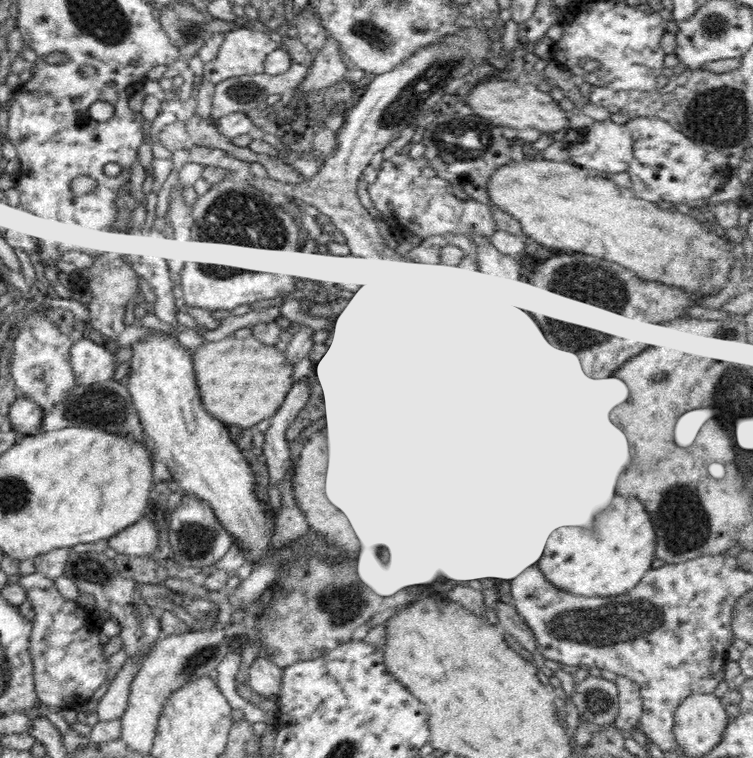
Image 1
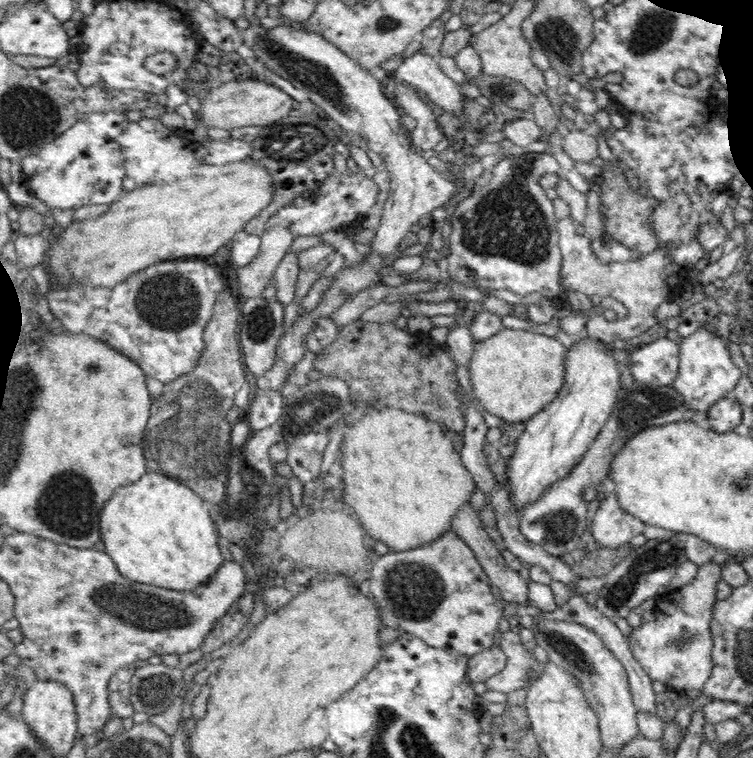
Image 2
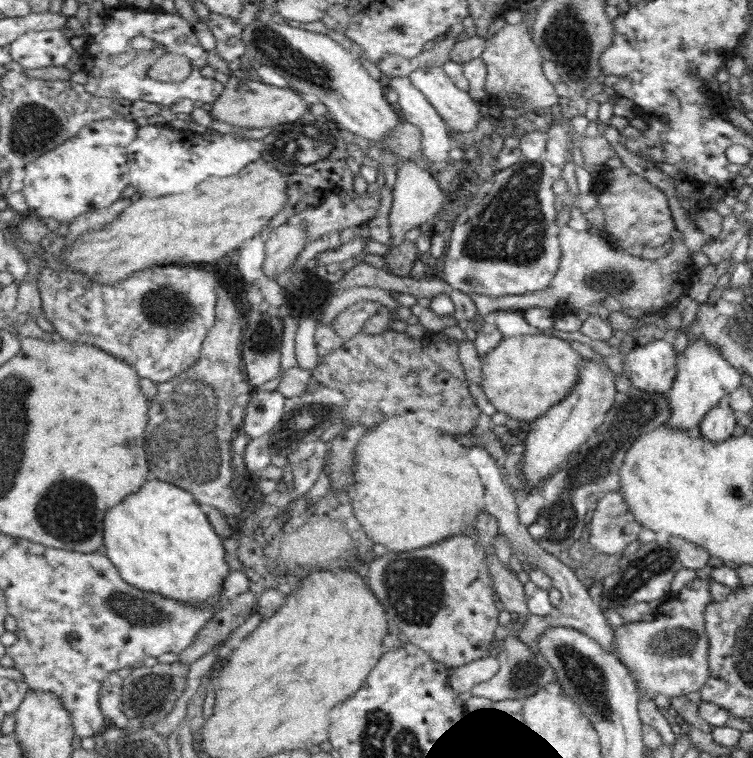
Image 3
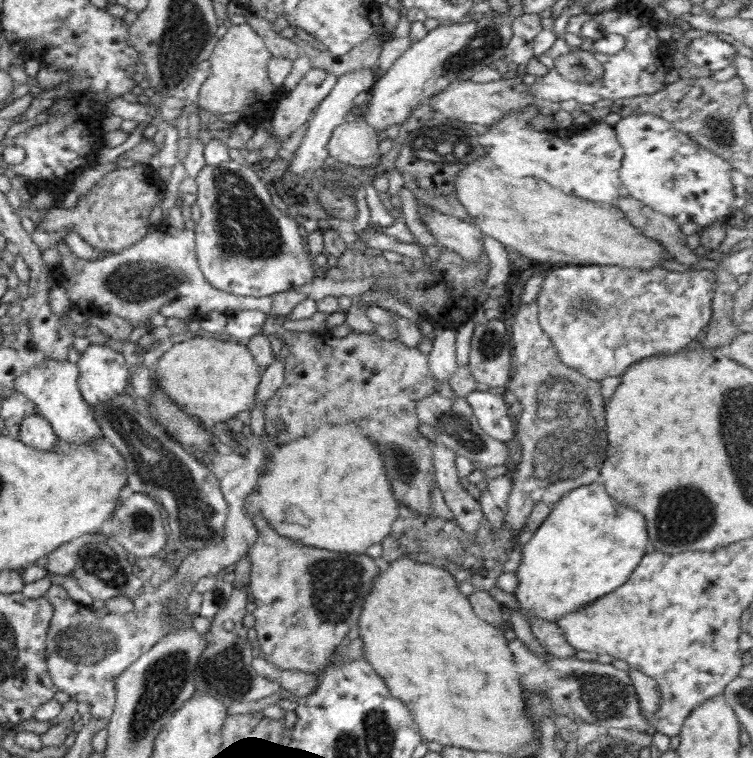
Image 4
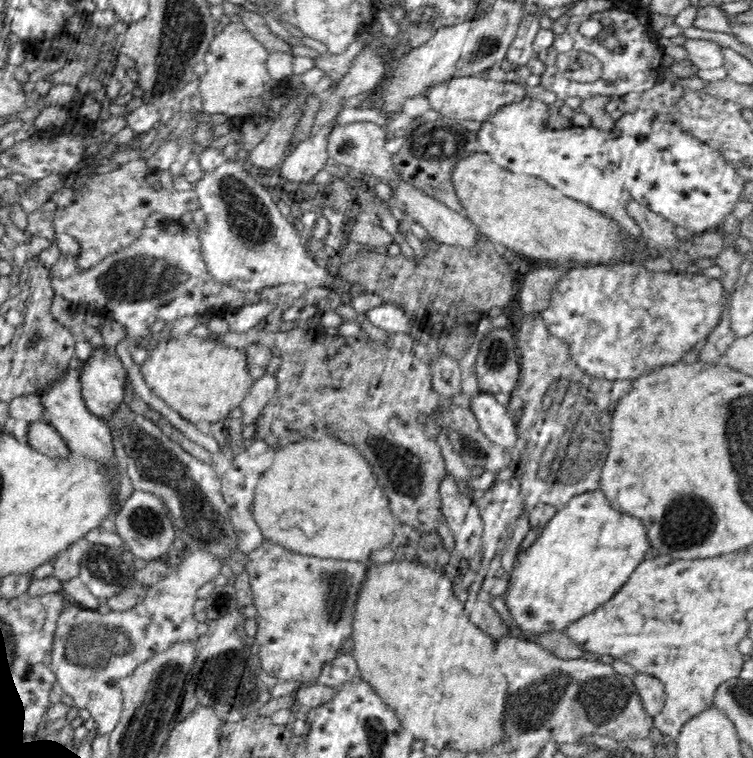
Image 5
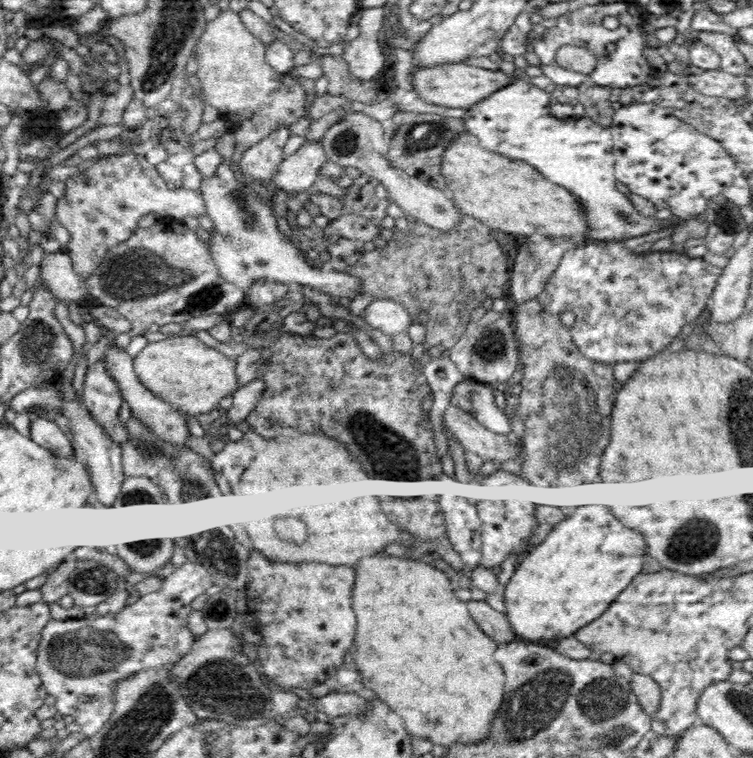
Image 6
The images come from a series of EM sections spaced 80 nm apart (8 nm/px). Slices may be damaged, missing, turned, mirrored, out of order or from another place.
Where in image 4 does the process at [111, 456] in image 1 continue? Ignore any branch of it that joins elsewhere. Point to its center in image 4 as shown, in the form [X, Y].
[7, 504]

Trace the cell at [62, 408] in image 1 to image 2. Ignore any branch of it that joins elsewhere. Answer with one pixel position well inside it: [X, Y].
[556, 522]

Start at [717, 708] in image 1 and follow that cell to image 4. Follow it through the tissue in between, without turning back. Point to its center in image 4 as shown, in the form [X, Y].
[711, 738]

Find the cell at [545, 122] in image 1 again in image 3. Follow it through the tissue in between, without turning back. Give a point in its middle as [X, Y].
[245, 104]

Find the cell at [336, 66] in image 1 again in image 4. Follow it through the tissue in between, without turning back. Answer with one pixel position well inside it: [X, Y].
[295, 109]

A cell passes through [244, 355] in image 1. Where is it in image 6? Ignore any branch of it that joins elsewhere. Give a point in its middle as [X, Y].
[180, 370]

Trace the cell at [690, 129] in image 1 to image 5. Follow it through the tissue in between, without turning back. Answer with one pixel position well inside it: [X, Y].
[717, 123]

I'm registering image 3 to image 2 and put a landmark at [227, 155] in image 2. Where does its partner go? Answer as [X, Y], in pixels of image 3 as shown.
[230, 160]

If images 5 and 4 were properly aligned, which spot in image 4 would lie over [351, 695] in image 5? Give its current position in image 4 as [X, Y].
[351, 688]

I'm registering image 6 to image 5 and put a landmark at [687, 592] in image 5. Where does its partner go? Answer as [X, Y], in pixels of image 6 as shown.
[686, 602]

